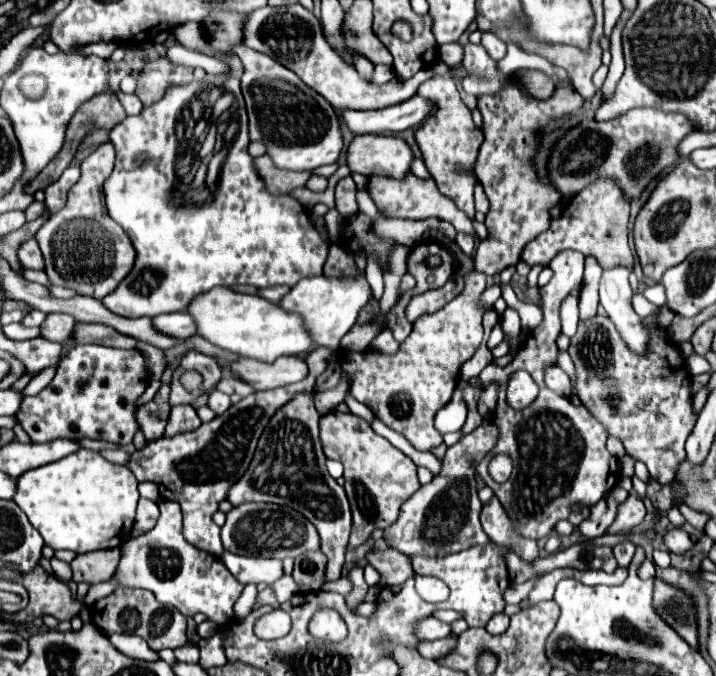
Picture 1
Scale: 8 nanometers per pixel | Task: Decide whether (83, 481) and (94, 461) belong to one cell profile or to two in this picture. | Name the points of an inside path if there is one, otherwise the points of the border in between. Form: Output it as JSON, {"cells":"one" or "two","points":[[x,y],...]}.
{"cells":"one","points":[[92,471]]}

